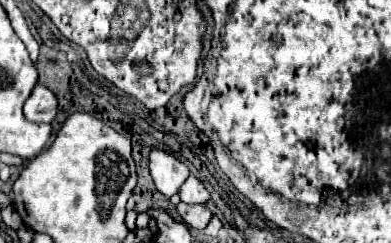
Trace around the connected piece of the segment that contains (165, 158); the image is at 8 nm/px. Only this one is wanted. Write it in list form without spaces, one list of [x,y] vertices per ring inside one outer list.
[[[153,149],[149,157],[149,169],[151,177],[155,181],[155,187],[173,203],[179,203],[179,187],[187,181],[189,169],[179,159],[175,159],[171,153],[165,153],[161,149]]]

